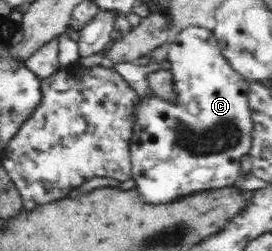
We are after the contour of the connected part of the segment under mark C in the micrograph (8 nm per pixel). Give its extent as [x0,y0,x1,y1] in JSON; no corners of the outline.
[130,27,254,205]

